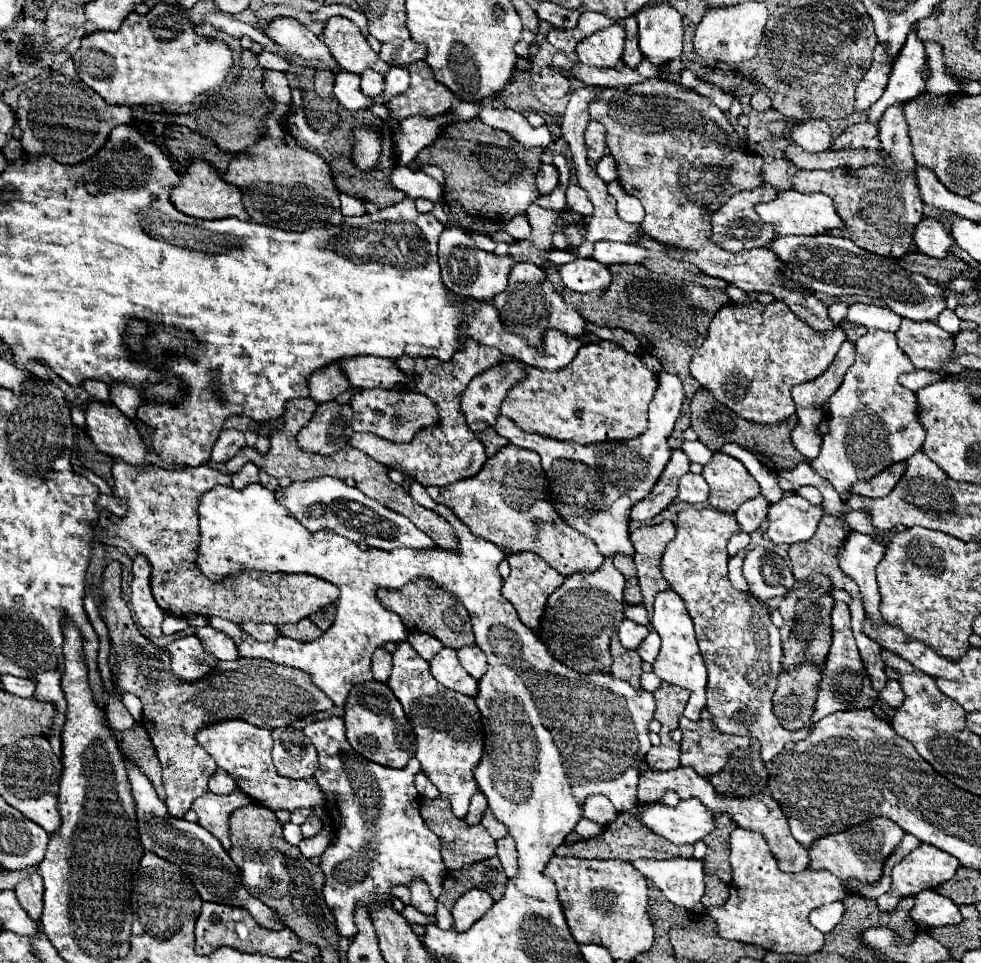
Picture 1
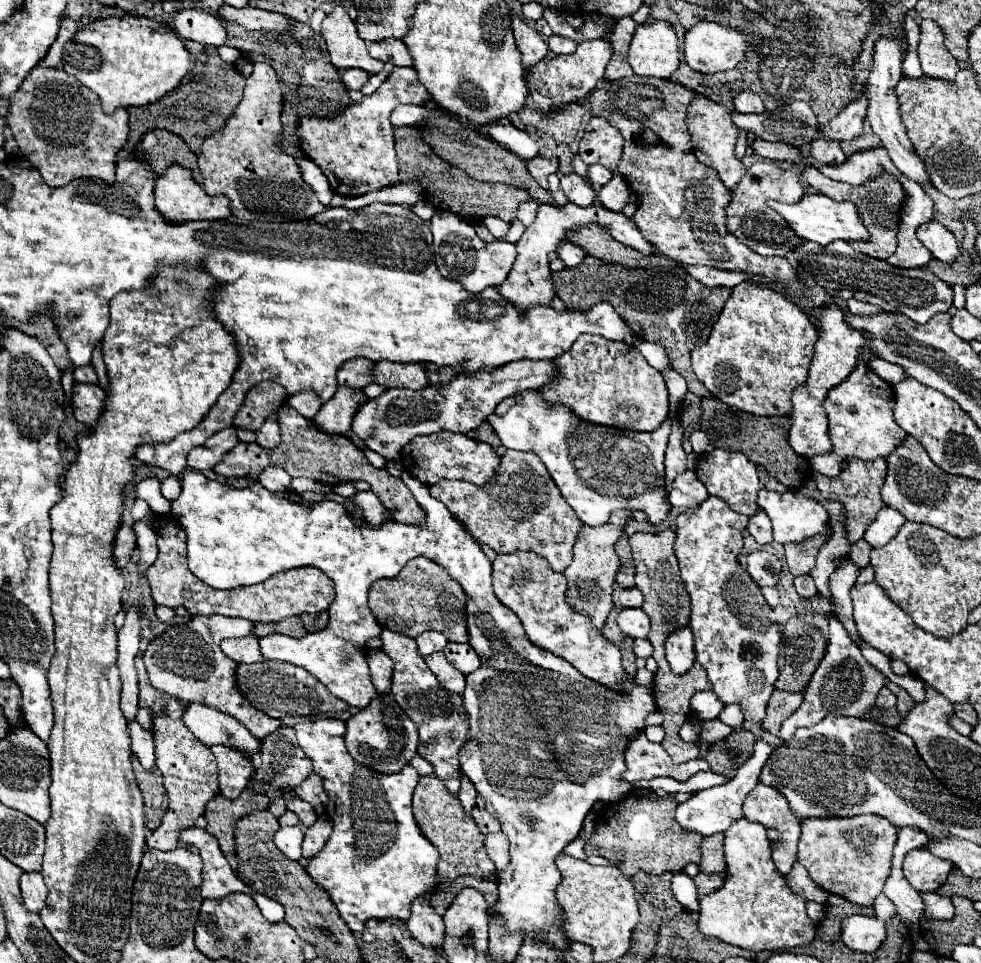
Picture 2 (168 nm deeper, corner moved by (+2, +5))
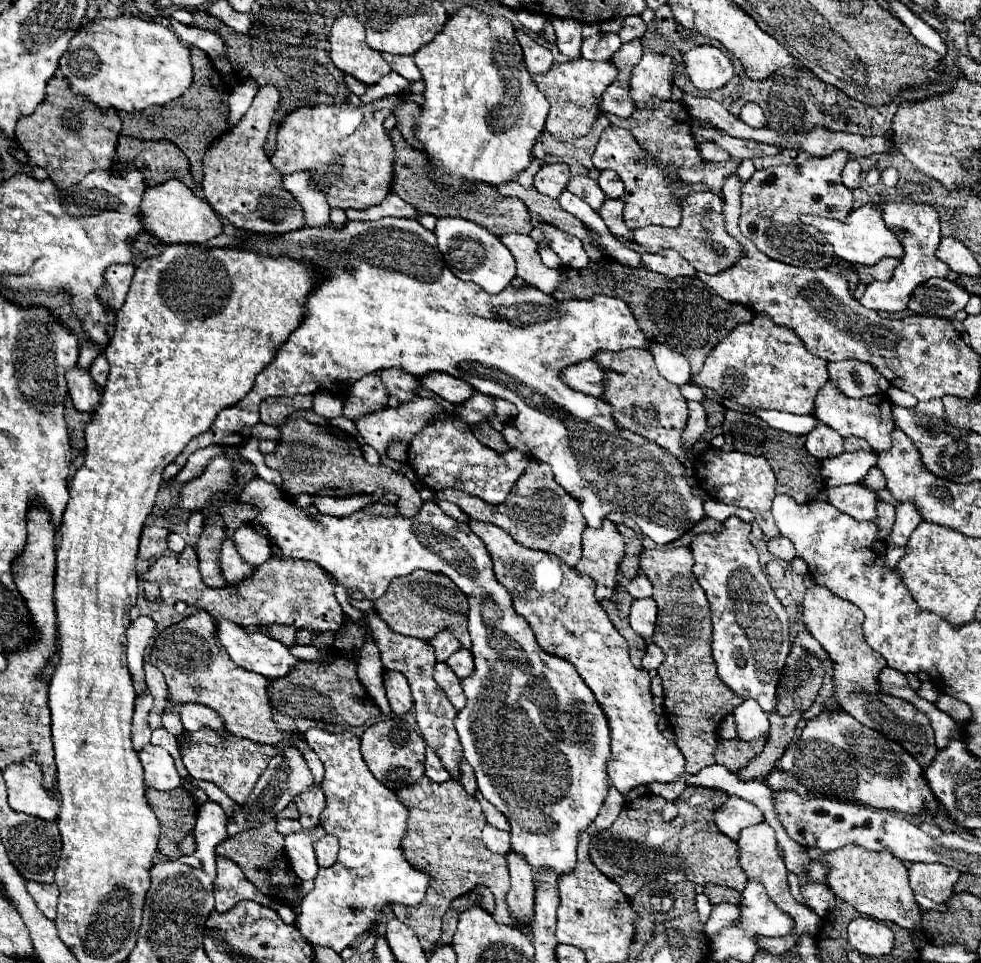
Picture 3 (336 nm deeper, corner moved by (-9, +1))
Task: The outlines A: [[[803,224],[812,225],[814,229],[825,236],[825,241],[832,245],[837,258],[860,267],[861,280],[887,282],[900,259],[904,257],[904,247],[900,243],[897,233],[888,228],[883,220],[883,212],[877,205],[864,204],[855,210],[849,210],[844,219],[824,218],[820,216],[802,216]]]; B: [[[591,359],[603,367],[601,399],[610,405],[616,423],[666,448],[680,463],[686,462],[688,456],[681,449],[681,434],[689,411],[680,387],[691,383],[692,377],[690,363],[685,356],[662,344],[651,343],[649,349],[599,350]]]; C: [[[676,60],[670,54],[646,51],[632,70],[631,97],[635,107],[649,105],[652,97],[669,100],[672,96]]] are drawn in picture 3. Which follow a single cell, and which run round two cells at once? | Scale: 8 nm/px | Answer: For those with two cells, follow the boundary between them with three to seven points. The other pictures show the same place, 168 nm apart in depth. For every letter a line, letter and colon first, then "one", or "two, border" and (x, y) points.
A: two, border (899, 259), (897, 257), (885, 256), (872, 265), (860, 267)
B: two, border (649, 349), (657, 371), (679, 387)
C: one

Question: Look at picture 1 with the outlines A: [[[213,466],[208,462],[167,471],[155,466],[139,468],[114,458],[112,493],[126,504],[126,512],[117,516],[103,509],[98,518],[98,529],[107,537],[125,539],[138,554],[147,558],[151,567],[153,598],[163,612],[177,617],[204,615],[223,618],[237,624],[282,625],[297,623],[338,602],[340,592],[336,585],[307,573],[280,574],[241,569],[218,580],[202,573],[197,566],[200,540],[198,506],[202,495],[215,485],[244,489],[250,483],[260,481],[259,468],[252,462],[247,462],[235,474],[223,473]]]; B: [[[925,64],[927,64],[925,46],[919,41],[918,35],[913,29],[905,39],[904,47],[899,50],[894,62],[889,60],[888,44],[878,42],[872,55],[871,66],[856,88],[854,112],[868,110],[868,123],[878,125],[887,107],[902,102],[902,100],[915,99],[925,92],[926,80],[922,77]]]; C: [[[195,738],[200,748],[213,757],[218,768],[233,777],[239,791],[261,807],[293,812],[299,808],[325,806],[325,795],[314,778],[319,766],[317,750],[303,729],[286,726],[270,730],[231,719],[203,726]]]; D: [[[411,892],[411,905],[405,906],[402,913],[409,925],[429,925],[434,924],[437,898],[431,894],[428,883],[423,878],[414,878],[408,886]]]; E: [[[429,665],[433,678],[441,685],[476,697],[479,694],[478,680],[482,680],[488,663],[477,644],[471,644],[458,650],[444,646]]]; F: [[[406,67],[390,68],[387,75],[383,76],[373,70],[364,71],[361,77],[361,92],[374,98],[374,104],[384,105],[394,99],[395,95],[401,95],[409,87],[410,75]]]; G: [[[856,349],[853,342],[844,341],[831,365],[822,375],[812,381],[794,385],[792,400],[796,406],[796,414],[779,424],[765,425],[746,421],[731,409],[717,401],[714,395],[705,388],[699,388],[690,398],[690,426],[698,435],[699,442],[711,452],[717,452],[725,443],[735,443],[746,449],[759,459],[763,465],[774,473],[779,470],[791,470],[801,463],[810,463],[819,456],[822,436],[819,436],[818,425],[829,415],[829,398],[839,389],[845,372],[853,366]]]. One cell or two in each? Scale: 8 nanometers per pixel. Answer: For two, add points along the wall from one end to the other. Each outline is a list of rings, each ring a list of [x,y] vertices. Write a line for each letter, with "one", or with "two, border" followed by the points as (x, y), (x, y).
A: one
B: two, border (892, 62), (886, 86), (868, 110)
C: two, border (272, 730), (273, 745), (271, 757), (275, 769), (284, 777), (313, 777)
D: two, border (411, 906), (414, 906), (423, 913), (434, 914)
E: two, border (457, 650), (456, 657), (460, 665), (474, 678), (478, 679)
F: two, border (384, 76), (382, 93), (373, 97)
G: two, border (796, 413), (798, 422), (790, 433), (790, 438), (792, 444), (811, 460)

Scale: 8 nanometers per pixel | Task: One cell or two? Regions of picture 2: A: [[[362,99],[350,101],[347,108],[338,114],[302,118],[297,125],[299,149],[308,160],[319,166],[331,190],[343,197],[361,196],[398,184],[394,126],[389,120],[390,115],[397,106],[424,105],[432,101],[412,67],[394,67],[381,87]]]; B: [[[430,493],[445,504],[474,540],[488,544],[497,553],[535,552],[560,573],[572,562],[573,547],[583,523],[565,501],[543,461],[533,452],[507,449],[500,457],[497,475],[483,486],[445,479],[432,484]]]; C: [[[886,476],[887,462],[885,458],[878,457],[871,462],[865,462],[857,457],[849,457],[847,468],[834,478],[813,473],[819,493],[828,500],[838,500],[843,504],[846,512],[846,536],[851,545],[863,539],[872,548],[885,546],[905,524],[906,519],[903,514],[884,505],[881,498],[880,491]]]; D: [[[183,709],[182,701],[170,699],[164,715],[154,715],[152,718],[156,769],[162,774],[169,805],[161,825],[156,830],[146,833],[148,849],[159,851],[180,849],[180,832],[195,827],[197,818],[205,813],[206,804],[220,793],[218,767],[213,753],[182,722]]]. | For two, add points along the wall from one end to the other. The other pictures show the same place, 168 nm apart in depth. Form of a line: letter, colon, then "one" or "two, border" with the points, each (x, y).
A: one
B: one
C: two, border (884, 505), (864, 531), (863, 538)
D: one

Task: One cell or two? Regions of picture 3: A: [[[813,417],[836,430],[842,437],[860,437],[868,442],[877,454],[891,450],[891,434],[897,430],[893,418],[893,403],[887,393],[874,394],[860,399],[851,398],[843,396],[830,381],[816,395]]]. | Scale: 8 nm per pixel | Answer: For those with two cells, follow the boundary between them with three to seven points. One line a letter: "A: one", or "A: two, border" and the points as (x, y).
A: one

